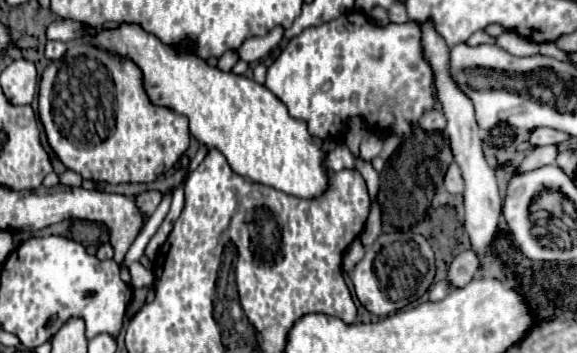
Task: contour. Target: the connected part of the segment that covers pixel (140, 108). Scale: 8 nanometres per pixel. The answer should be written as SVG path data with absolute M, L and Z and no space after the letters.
M85 43L69 45L63 65L47 65L39 83L39 117L47 141L61 163L83 179L105 183L151 183L171 169L189 147L187 119L171 109L153 105L143 89L143 77L135 63L111 57L107 51Z

